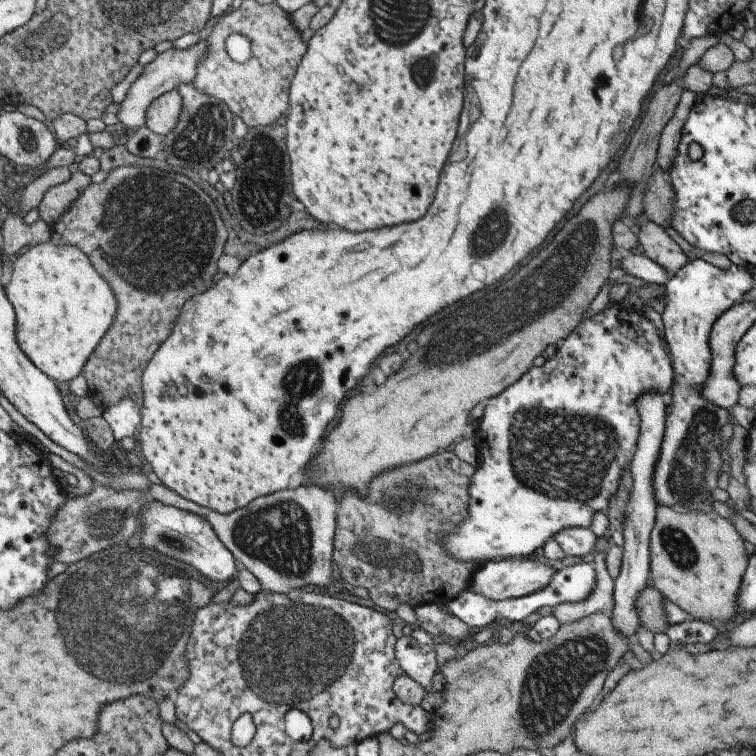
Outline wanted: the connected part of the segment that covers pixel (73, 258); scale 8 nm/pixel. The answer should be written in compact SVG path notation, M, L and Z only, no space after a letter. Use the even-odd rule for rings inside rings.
M38 244L24 252L13 266L12 280L6 284L4 291L15 308L18 345L32 364L52 381L72 381L83 372L88 358L113 324L117 310L110 286L92 268L83 252L71 245Z

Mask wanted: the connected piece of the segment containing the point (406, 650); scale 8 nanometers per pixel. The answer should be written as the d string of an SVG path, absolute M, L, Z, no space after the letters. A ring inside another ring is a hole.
M414 625L411 634L396 641L395 655L404 674L424 686L426 692L435 691L432 689L432 678L440 670L437 646L426 630Z

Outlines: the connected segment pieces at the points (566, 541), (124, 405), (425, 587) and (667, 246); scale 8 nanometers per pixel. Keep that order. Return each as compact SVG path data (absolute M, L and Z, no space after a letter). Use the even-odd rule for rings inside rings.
M588 527L564 528L553 539L560 545L563 556L586 556L597 550L601 541Z
M125 397L117 404L108 407L103 412L103 418L110 424L116 445L120 448L120 440L124 437L133 437L141 424L141 408L133 399Z
M440 450L424 460L412 462L410 466L406 464L390 470L388 474L380 474L380 478L374 478L370 486L370 496L362 502L344 504L344 500L350 500L344 490L339 498L333 554L333 565L340 569L342 582L350 588L356 587L356 584L363 586L369 591L372 602L390 613L395 612L397 604L408 604L415 608L433 601L449 603L461 592L470 590L472 576L482 562L460 562L452 558L442 548L440 538L456 532L456 528L468 516L468 490L474 472L476 467L460 460L454 451Z
M646 221L637 235L637 245L644 249L644 257L660 264L670 276L676 274L682 266L687 264L689 258L680 246L654 222Z

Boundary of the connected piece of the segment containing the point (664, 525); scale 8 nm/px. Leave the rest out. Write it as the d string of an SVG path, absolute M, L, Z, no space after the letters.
M657 506L654 528L649 538L650 572L653 586L668 598L672 604L680 606L684 612L692 614L696 620L704 620L719 629L738 622L736 596L740 590L742 576L746 574L749 557L746 556L744 538L738 534L734 524L717 513L676 512L670 506Z

